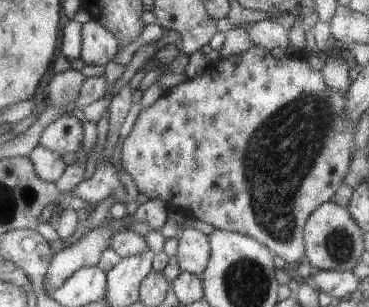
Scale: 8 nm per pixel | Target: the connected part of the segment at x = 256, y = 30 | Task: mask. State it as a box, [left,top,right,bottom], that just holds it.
[243,20,292,50]

